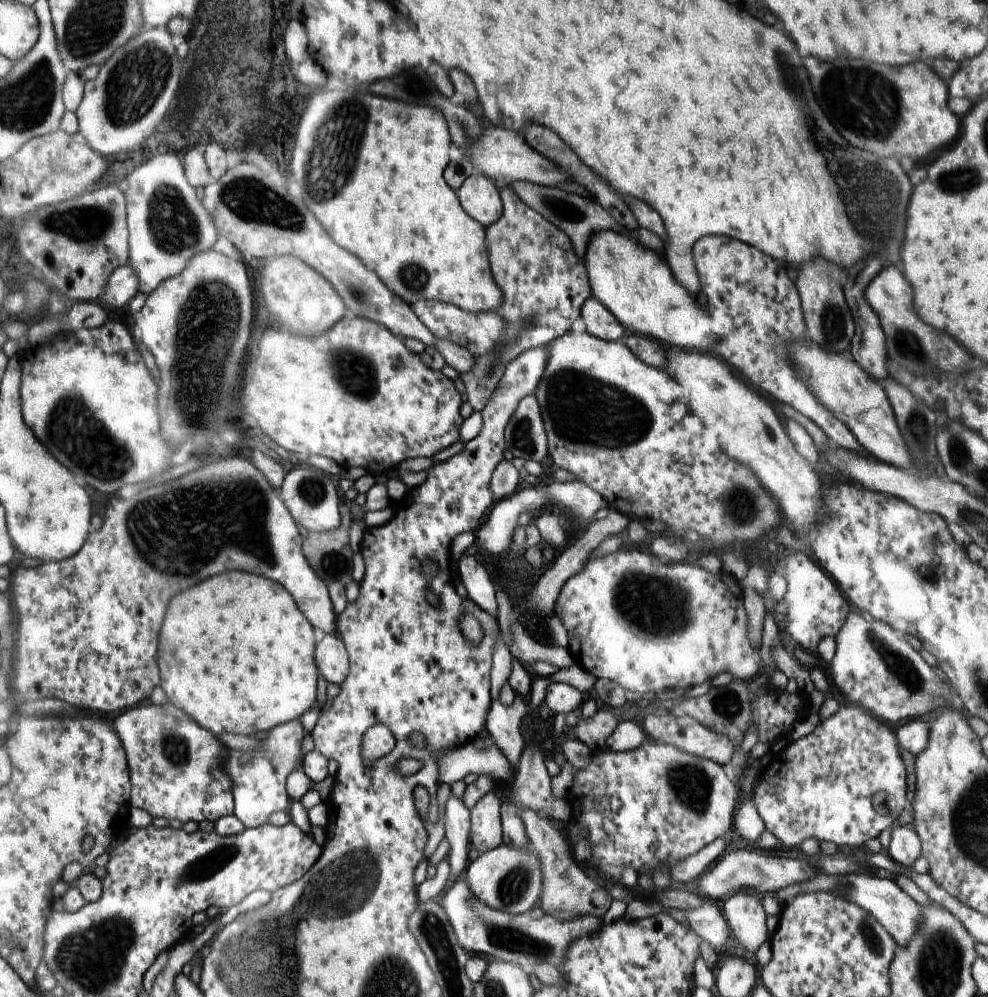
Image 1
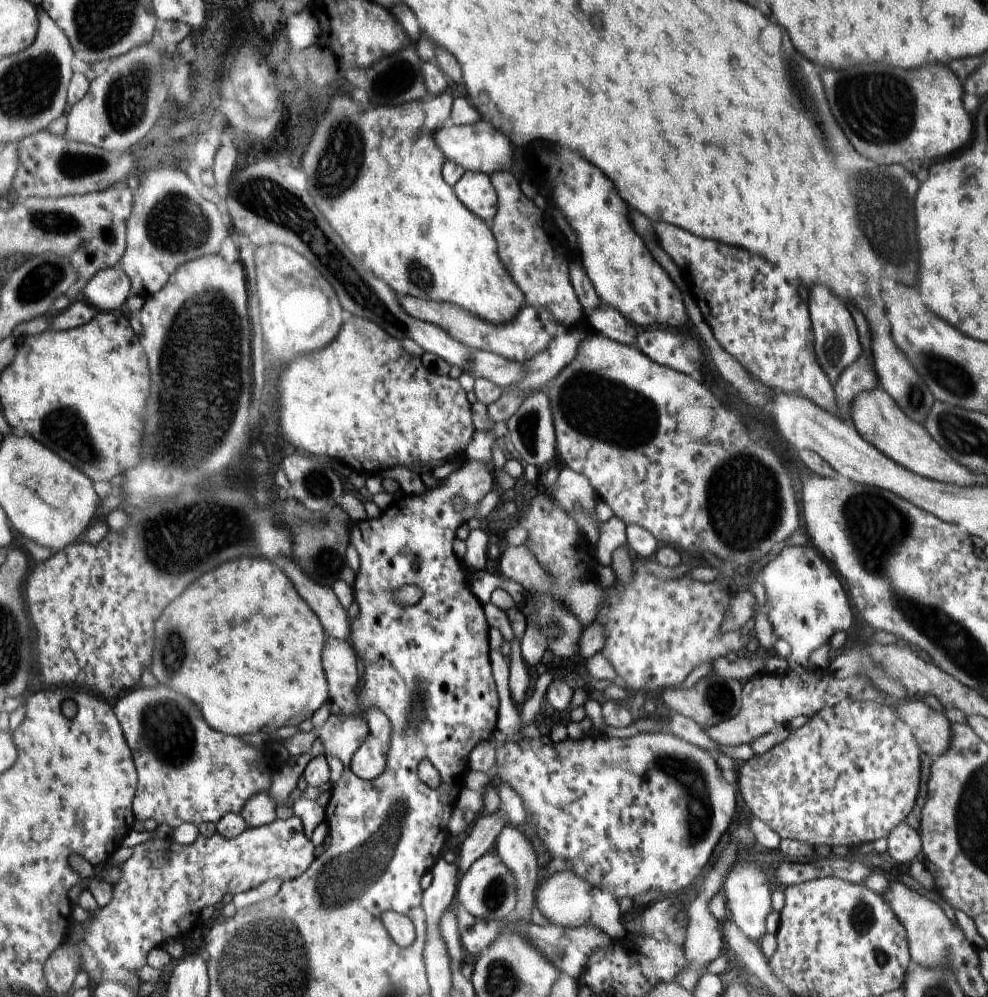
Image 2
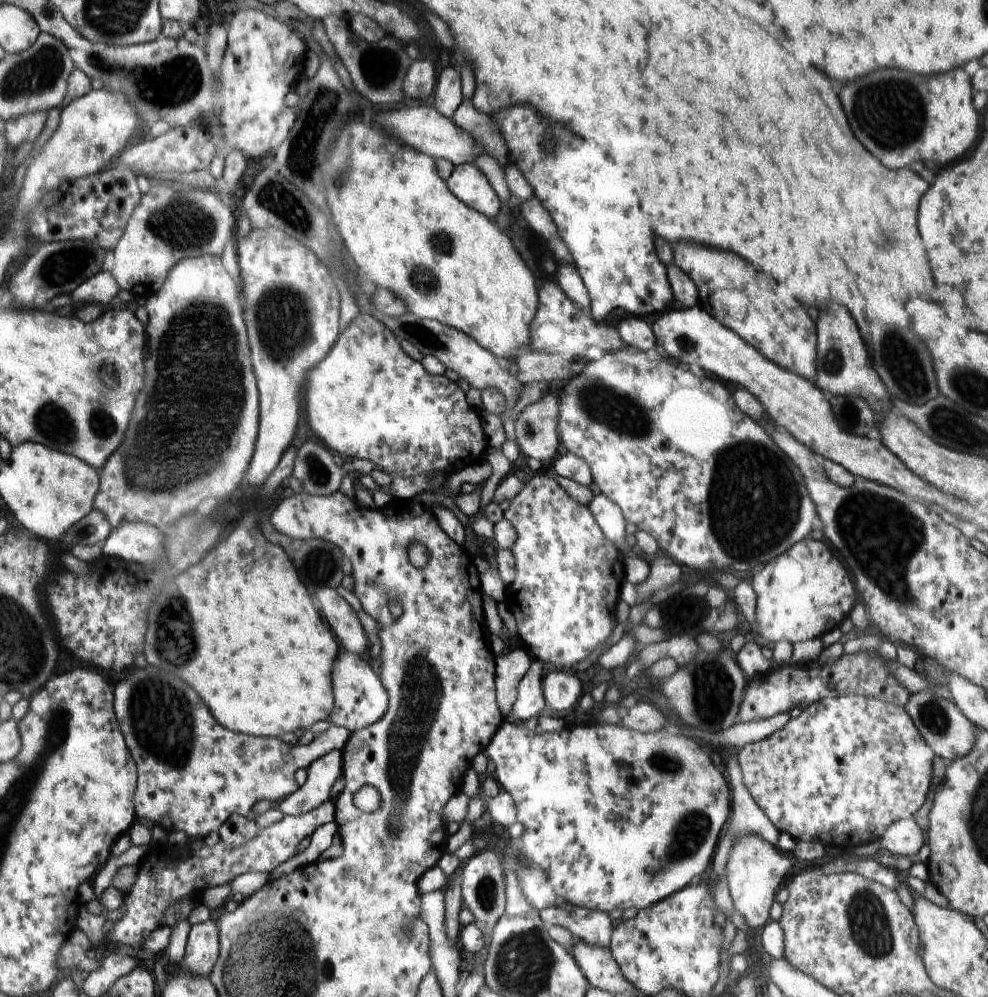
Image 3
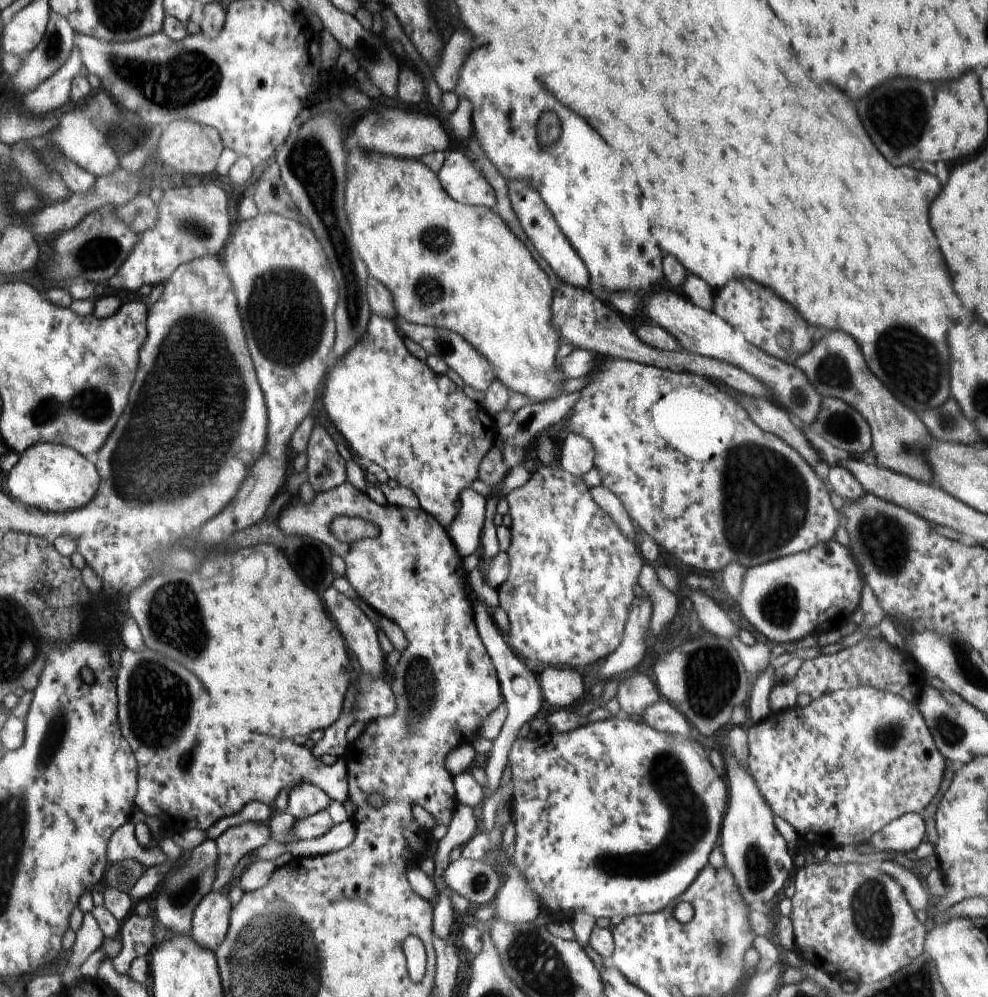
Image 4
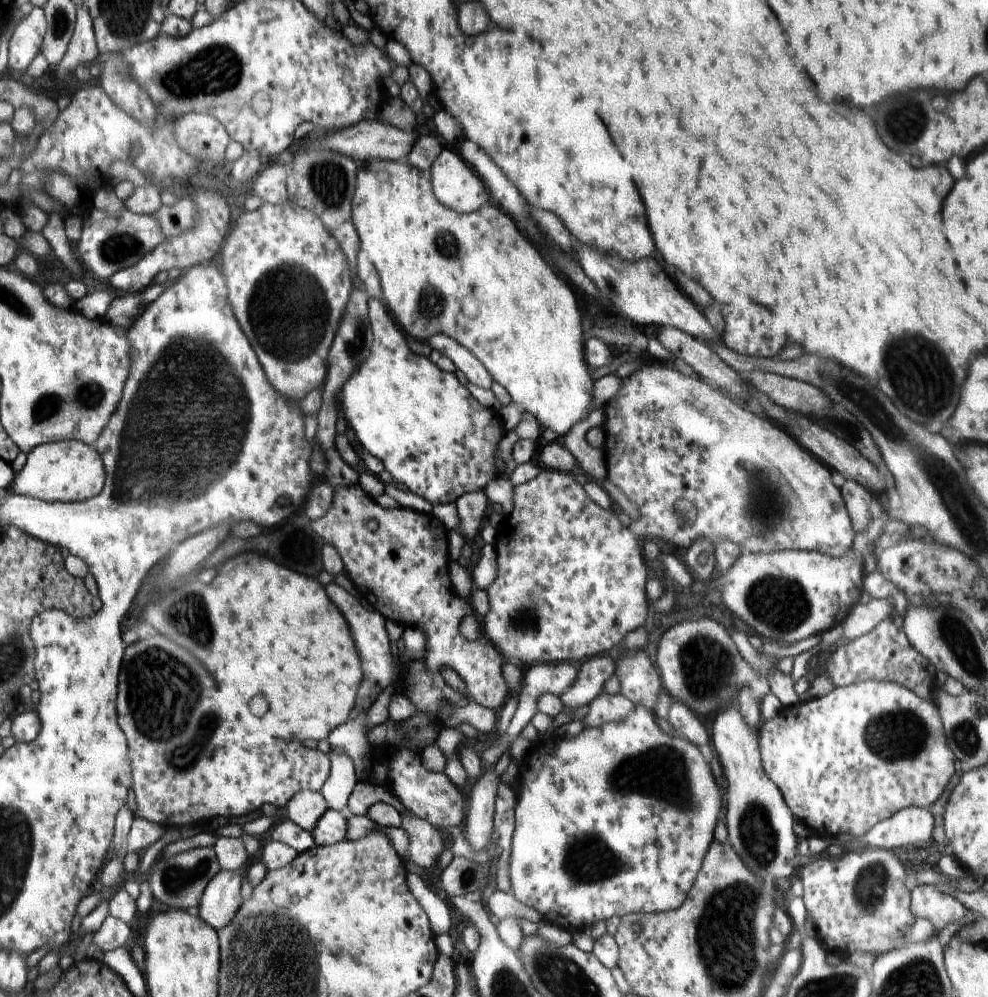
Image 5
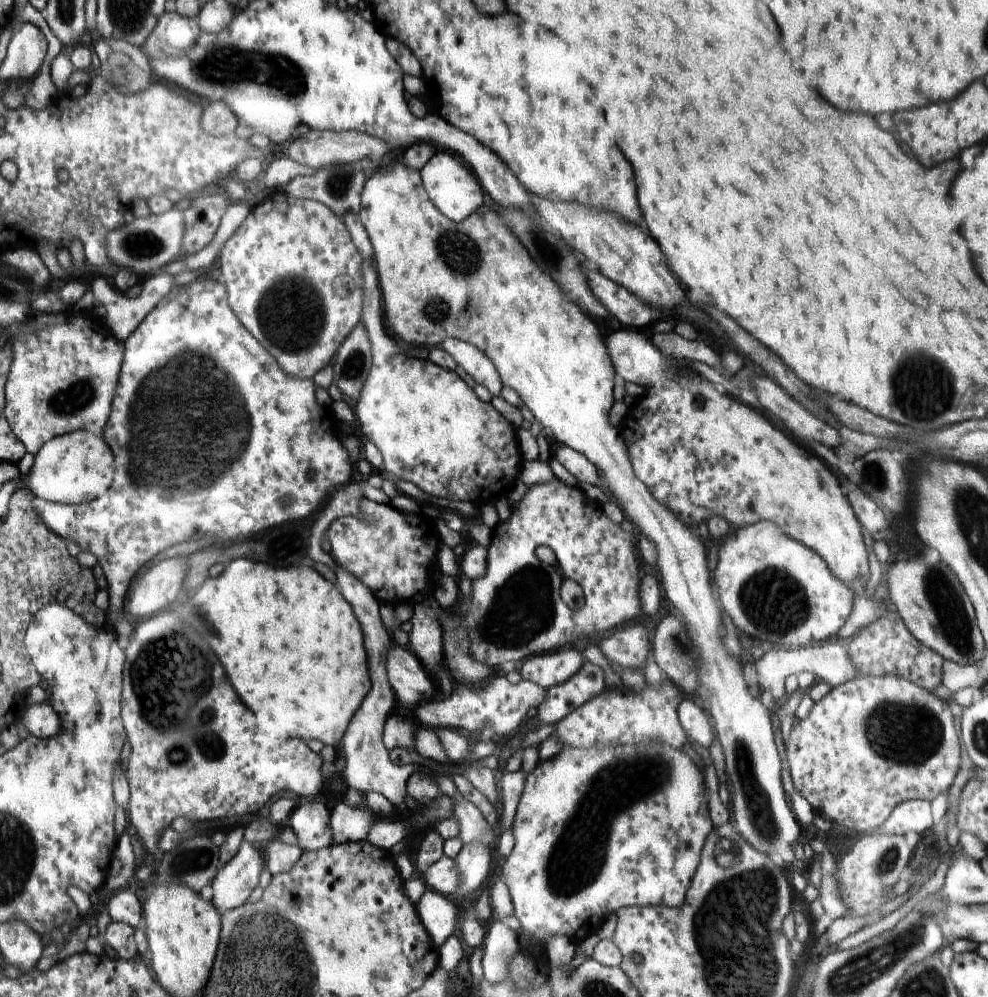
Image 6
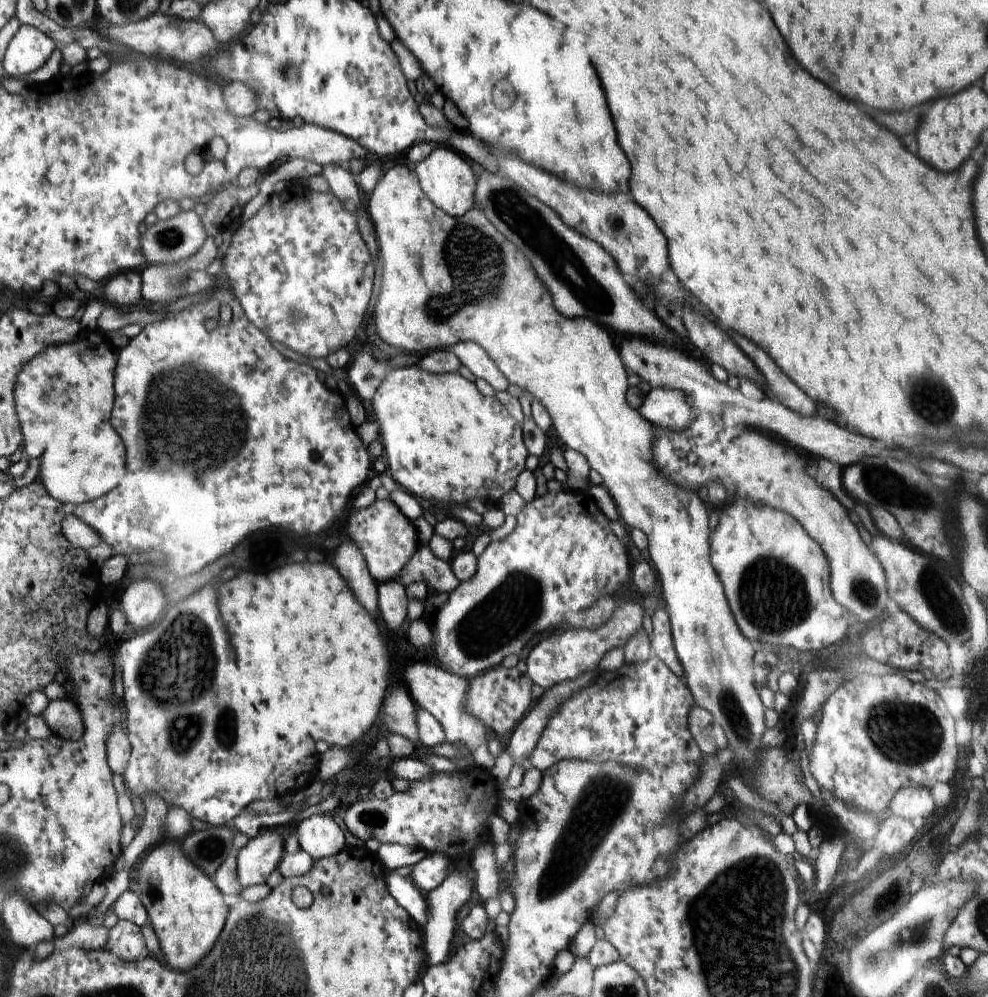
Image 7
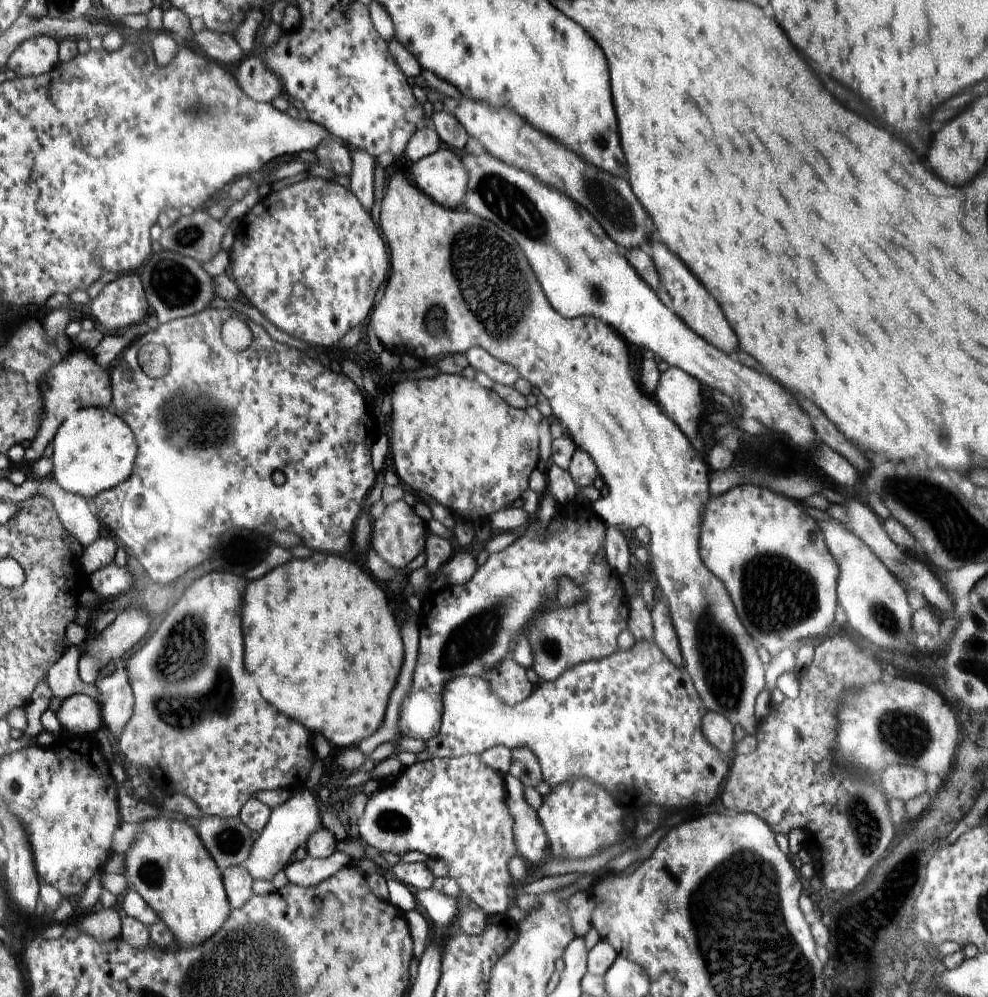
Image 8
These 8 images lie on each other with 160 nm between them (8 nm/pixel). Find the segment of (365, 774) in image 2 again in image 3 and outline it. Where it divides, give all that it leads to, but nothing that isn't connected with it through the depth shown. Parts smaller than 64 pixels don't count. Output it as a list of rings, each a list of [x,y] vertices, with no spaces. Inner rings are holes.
[[[344,650],[338,658],[338,665],[335,665],[333,670],[333,692],[336,696],[336,705],[328,721],[351,732],[374,725],[382,719],[388,708],[388,692],[382,680],[361,656],[356,656],[352,652]]]

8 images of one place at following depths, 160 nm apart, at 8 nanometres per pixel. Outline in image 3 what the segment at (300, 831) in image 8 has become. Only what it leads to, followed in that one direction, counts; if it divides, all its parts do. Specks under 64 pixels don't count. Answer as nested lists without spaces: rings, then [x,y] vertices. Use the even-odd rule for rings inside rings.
[[[209,918],[206,922],[192,924],[181,967],[190,970],[190,974],[209,976],[220,957],[220,948],[221,934],[217,921]]]

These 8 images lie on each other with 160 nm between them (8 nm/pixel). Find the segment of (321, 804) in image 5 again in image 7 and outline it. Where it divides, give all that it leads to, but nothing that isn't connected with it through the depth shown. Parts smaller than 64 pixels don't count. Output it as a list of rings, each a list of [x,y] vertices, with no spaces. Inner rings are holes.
[[[314,814],[300,822],[299,846],[314,861],[330,858],[347,848],[345,835],[336,822],[326,814]]]

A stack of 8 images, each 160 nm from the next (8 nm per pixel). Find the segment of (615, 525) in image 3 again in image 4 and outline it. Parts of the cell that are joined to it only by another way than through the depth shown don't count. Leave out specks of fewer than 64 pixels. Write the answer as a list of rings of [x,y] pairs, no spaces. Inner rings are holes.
[[[604,485],[590,487],[589,491],[593,501],[612,518],[620,534],[622,534],[626,540],[630,542],[634,541],[636,532],[633,528],[633,522],[628,516],[620,498],[613,492],[610,492]]]

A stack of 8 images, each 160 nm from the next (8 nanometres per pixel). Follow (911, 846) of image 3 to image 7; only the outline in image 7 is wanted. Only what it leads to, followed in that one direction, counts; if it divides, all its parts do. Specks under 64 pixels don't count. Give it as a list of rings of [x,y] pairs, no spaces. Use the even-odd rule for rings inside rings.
[[[905,787],[892,798],[888,813],[910,821],[915,817],[928,821],[936,810],[935,801],[928,790]]]

